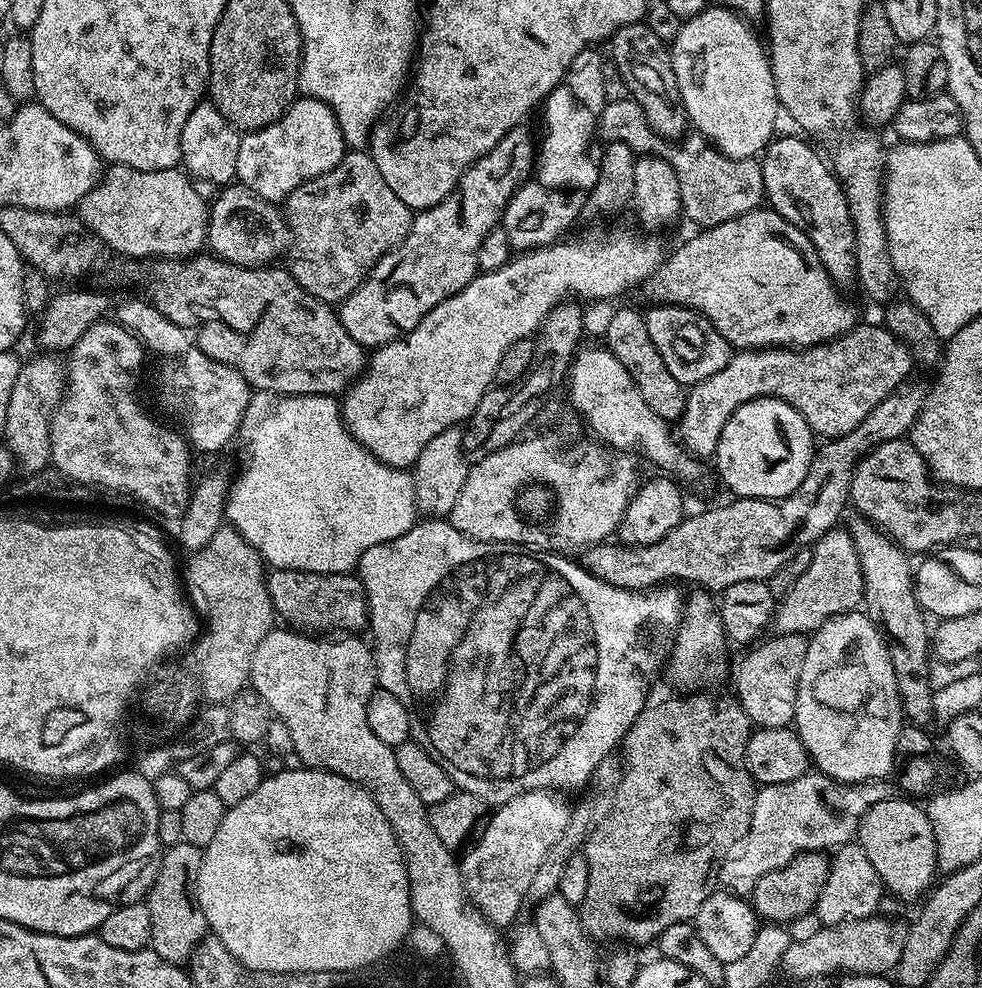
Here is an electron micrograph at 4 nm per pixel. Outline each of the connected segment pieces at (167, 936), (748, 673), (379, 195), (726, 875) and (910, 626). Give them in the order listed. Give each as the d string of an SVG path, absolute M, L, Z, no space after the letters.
M181 842L171 845L160 857L160 869L146 897L150 910L151 951L171 964L183 965L191 961L192 951L210 932L206 914L202 914L202 906L196 897L198 870L203 857L202 849L193 844Z
M776 634L773 637L773 640L765 639L748 650L753 652L746 653L740 665L734 668L734 695L756 728L787 728L796 719L798 678L802 674L809 637L804 634Z
M364 150L347 151L338 166L298 186L284 201L284 213L292 256L289 271L308 293L327 304L339 304L360 286L381 257L405 240L414 219L413 209L391 190L371 153Z
M809 770L802 778L794 778L794 782L763 785L756 793L754 814L750 818L746 834L742 834L742 838L736 840L734 846L730 846L730 850L724 855L724 861L720 863L719 887L740 894L751 889L758 878L789 864L798 854L827 853L829 850L844 847L857 835L858 822L866 814L866 810L889 799L890 792L886 785L884 780L868 780L865 784L840 784L815 770Z
M856 518L856 521L853 524L849 523L847 525L848 533L852 536L852 541L854 546L858 550L858 562L862 566L862 578L864 579L864 599L863 603L866 605L867 615L871 616L873 620L876 621L881 632L884 633L885 637L890 641L890 647L888 653L892 659L892 665L894 666L894 678L896 679L896 685L898 686L898 694L900 695L900 706L903 712L903 715L907 717L913 725L919 726L928 726L928 723L933 723L933 713L932 713L932 695L934 689L931 686L930 674L933 661L930 659L930 624L928 628L929 621L926 619L926 613L923 608L920 607L919 602L916 600L916 585L914 583L914 564L911 560L909 553L905 552L903 548L898 544L893 544L892 539L888 536L886 532L881 532L879 528L870 520L863 518Z

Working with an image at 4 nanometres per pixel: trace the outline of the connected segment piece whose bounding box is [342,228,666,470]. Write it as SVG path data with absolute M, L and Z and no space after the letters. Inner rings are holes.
M592 228L585 236L576 236L573 240L561 238L555 244L513 255L508 264L498 270L480 272L462 290L458 290L458 294L434 306L434 310L430 310L414 330L371 353L364 373L342 396L344 425L348 427L348 433L383 464L411 469L418 454L426 450L426 442L430 442L430 438L442 434L442 430L447 428L463 425L463 420L475 414L488 387L493 387L498 362L502 362L506 350L510 350L514 342L529 339L539 332L552 308L557 308L569 298L608 300L631 288L639 289L650 274L660 268L666 259L666 248L660 245L656 237L659 235L644 237L645 233L640 232L632 228ZM640 248L652 252L652 256L644 256Z

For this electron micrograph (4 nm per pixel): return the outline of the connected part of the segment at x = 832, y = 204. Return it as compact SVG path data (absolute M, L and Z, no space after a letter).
M799 135L779 136L764 149L759 161L767 203L773 212L806 234L837 286L853 283L856 280L856 239L843 186L836 179L829 161L825 157L823 160L807 144L807 139Z

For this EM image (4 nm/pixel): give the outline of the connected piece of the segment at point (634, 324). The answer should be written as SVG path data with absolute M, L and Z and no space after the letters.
M632 308L618 309L609 318L608 325L604 328L604 336L608 339L608 351L614 354L614 358L618 358L618 362L622 362L622 366L626 366L626 374L630 374L630 378L634 378L634 386L638 386L638 394L646 398L646 406L650 406L654 414L666 421L679 421L680 415L684 413L686 388L678 382L678 378L674 378L674 374L670 374L670 370L666 370L662 354L658 354L654 342L650 342L650 330L646 330L644 312L635 312Z

